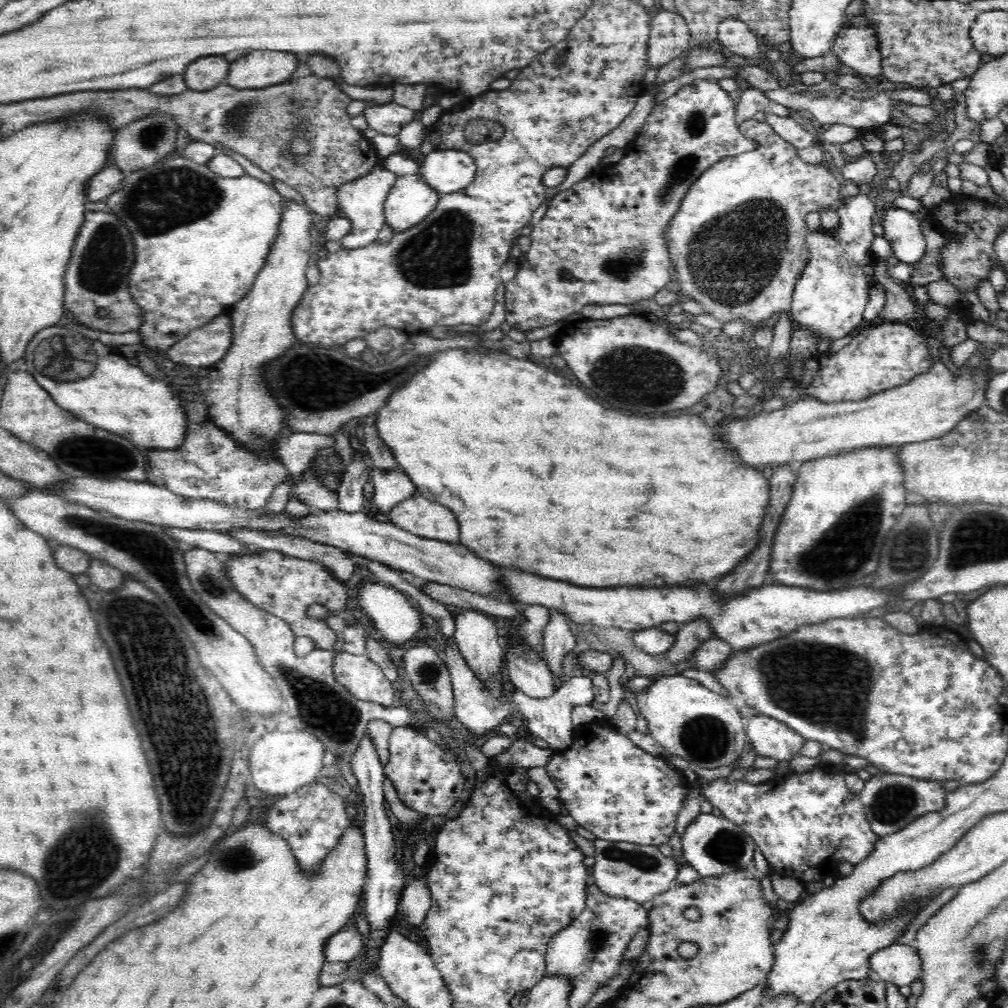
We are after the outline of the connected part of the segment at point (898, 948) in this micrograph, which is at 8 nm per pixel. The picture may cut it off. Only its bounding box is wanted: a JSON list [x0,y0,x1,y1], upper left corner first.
[869,943,922,986]

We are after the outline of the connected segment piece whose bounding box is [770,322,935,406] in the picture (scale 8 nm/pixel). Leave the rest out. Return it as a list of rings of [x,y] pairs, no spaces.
[[[884,322],[879,325],[862,328],[857,336],[852,338],[851,342],[838,350],[835,354],[831,353],[816,353],[803,362],[801,373],[794,377],[790,373],[790,353],[784,356],[784,364],[786,366],[786,375],[776,384],[775,380],[771,383],[772,396],[774,398],[784,398],[785,406],[794,404],[798,398],[809,396],[820,402],[842,402],[842,401],[857,401],[870,395],[881,393],[885,390],[902,386],[906,382],[910,382],[916,376],[928,372],[932,368],[934,359],[928,351],[928,343],[921,333],[916,332],[914,328],[905,323]]]

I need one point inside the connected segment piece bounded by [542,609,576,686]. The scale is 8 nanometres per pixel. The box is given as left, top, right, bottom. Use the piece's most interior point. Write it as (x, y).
(558, 640)

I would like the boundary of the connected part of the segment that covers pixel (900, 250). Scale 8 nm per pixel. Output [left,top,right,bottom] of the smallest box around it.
[882,208,926,264]

